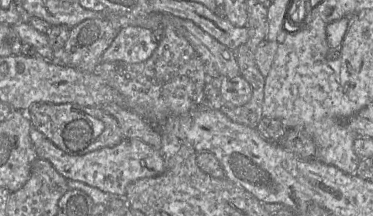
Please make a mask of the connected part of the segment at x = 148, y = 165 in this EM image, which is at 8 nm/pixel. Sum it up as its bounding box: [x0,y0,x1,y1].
[34,138,166,198]

